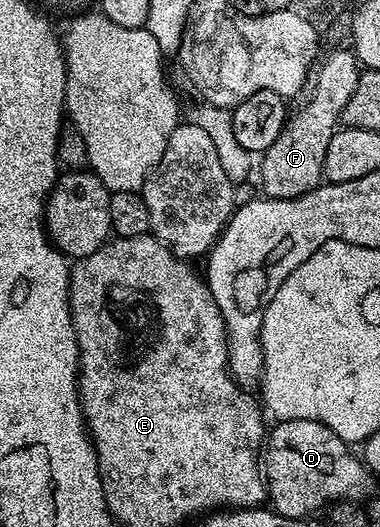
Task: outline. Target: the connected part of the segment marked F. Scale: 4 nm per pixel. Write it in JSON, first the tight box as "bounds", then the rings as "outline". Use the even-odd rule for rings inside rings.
{"bounds":[258,48,362,198],"outline":[[[336,48],[331,53],[332,55],[325,62],[321,61],[319,63],[319,81],[315,85],[313,96],[310,97],[308,102],[299,107],[301,110],[297,114],[295,111],[287,119],[284,131],[278,136],[278,140],[274,140],[274,144],[270,144],[270,148],[264,151],[259,159],[258,174],[260,170],[260,186],[264,189],[261,190],[263,197],[297,198],[306,192],[310,192],[315,186],[321,185],[324,178],[324,161],[326,160],[328,145],[341,125],[340,114],[346,108],[350,96],[354,96],[362,73],[362,66],[351,49]]]}

